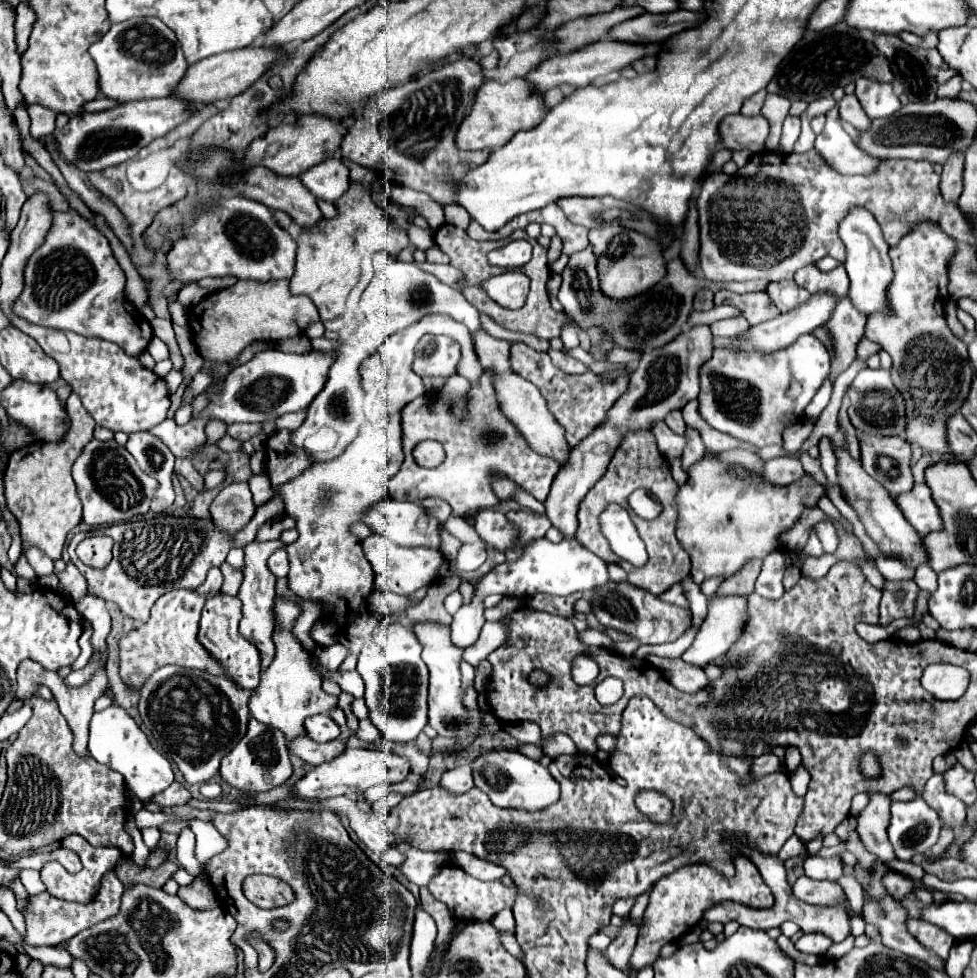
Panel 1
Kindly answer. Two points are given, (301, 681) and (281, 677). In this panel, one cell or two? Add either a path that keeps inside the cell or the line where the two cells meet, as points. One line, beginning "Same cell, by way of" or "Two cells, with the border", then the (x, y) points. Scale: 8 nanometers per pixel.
Same cell, by way of (291, 677)

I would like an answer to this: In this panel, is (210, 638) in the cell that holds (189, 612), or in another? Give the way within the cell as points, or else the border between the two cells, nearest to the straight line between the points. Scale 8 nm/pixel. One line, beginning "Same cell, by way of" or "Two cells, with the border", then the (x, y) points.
Two cells, with the border (206, 600), (199, 621), (197, 639), (205, 648), (205, 651), (223, 668), (226, 677)

